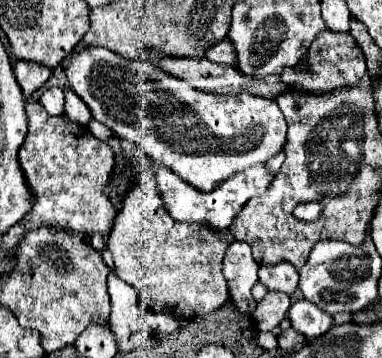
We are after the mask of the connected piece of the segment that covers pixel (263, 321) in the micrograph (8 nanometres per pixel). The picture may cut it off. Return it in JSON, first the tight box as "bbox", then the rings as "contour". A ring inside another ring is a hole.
{"bbox":[254,290,290,332],"contour":[[[276,290],[268,292],[266,298],[258,302],[254,310],[254,320],[262,332],[270,332],[286,318],[288,308],[290,308],[288,294],[282,294]]]}

